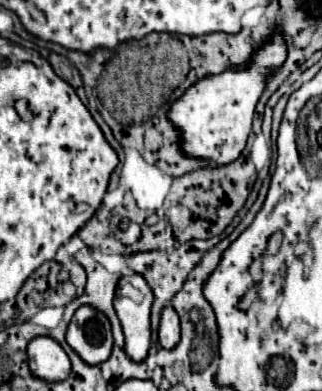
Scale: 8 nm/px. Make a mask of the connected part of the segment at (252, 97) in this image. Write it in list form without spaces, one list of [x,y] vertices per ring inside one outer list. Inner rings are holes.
[[[275,31],[269,39],[253,51],[245,65],[231,65],[223,73],[207,75],[195,85],[187,87],[179,101],[171,103],[167,119],[181,133],[181,153],[191,159],[205,159],[215,165],[227,165],[235,161],[247,143],[251,133],[251,121],[255,105],[265,91],[267,79],[275,69],[281,69],[287,59],[287,43],[283,31]]]

